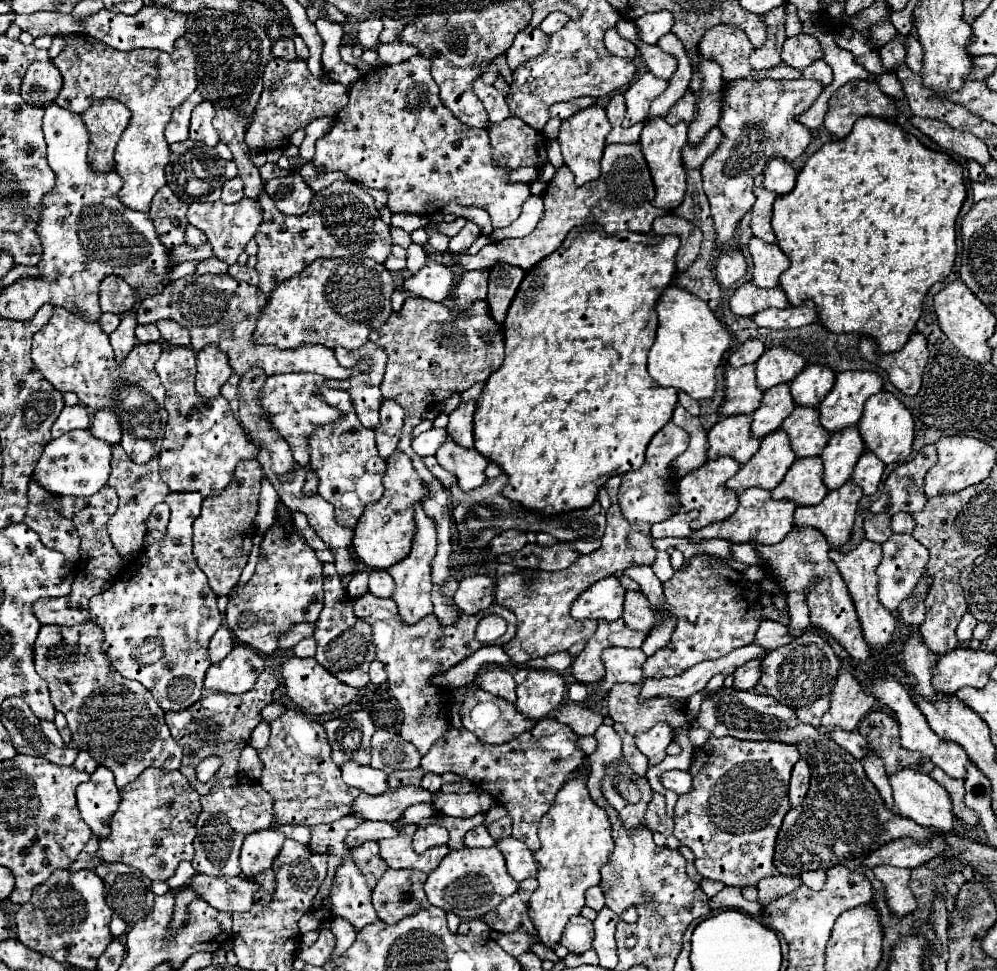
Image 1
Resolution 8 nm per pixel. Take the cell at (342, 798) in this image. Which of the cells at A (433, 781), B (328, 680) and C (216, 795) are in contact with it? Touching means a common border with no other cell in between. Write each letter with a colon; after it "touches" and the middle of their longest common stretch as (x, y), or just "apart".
A: apart
B: touches (305, 712)
C: touches (271, 798)

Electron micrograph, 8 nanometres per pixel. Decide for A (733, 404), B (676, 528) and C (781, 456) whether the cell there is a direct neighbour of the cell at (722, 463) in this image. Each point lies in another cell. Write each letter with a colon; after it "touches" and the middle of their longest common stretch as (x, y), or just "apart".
A: apart
B: touches (693, 519)
C: touches (730, 478)

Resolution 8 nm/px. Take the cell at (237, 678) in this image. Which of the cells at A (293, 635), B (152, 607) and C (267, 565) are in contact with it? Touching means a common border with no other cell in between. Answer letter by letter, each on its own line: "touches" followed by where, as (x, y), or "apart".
A: apart
B: touches (204, 675)
C: touches (251, 648)

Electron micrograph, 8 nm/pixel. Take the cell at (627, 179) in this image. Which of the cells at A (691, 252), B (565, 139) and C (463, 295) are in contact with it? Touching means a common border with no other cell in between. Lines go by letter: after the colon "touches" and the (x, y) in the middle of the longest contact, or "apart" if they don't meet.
A: touches (656, 218)
B: touches (589, 181)
C: touches (477, 269)

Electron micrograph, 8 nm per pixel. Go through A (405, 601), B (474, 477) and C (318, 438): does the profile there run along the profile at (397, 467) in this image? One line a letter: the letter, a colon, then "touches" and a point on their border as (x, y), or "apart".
A: touches (412, 538)
B: apart
C: touches (378, 500)

